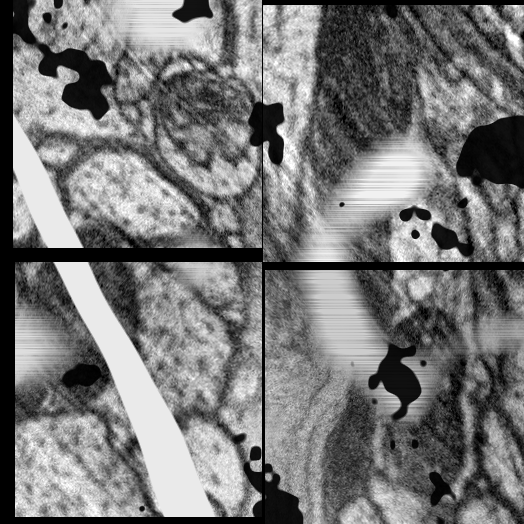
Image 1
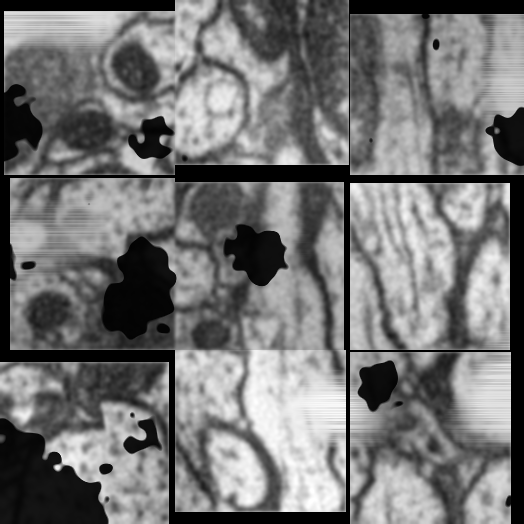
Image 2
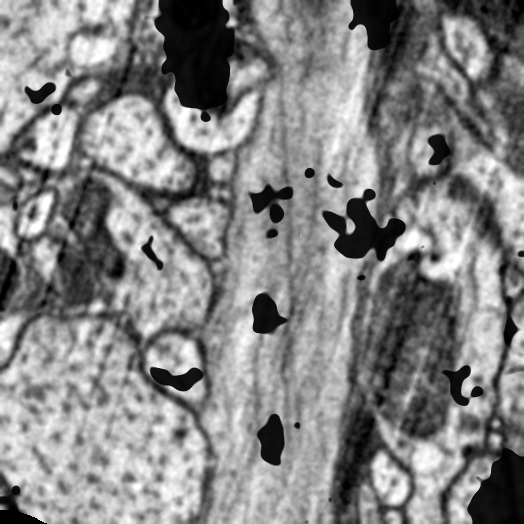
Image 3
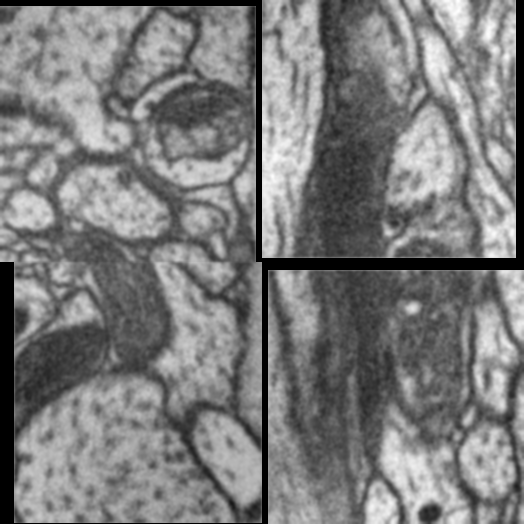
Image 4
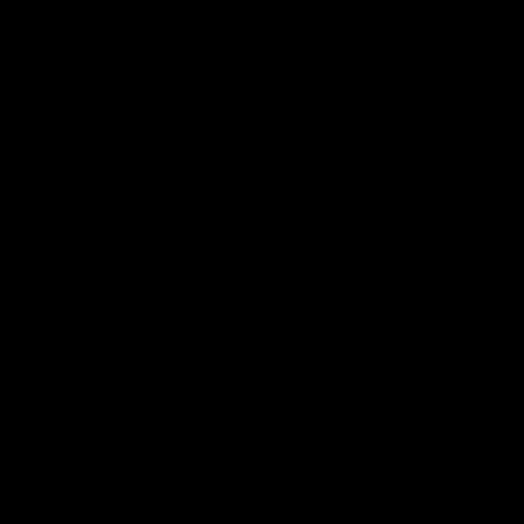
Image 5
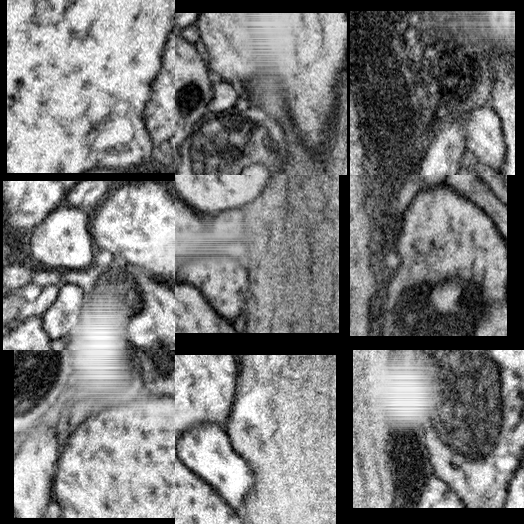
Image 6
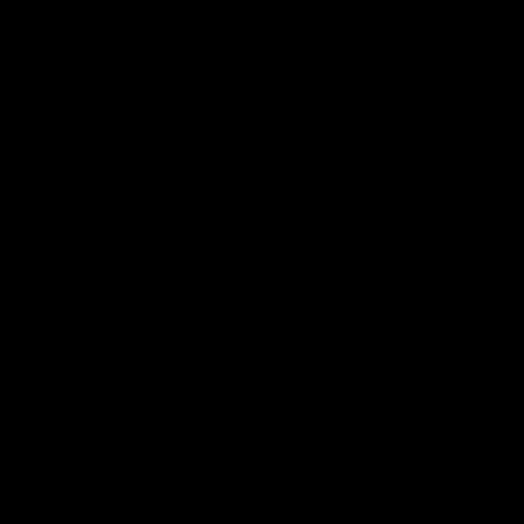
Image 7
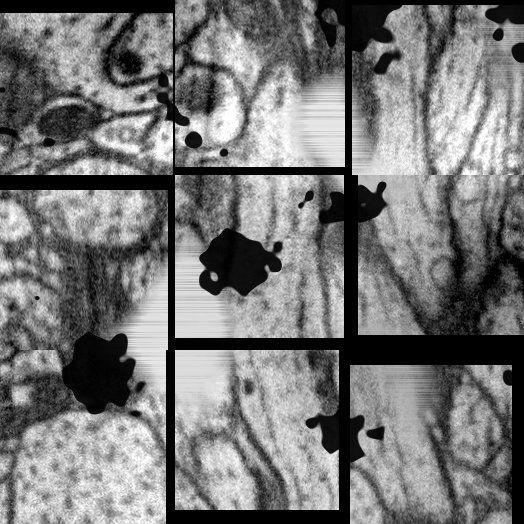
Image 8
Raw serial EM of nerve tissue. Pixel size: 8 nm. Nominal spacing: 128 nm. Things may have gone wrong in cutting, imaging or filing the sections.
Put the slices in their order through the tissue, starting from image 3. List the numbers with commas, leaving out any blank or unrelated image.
3, 6, 1, 4, 8, 2

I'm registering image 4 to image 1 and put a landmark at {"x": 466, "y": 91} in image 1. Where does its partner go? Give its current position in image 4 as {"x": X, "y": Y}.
{"x": 468, "y": 42}

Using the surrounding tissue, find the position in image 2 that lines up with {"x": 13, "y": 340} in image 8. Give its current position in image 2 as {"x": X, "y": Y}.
{"x": 26, "y": 327}

